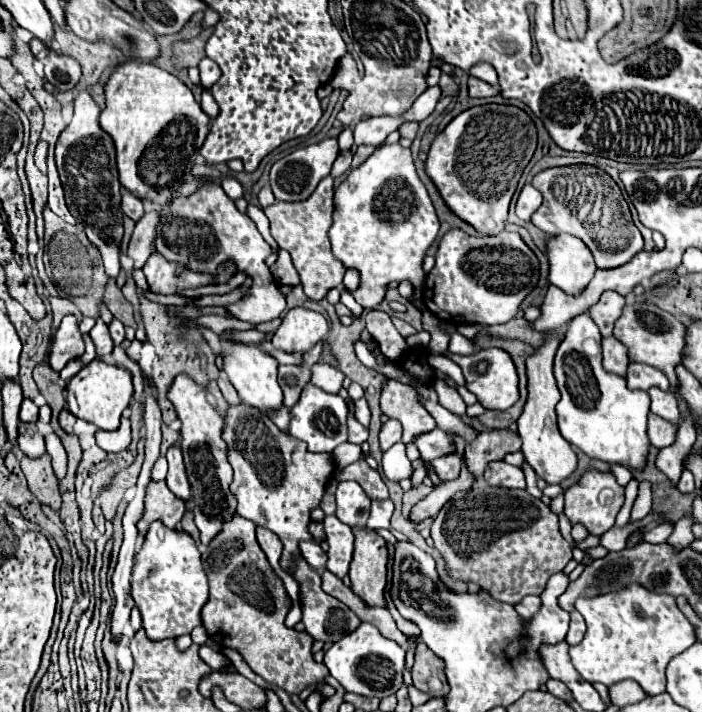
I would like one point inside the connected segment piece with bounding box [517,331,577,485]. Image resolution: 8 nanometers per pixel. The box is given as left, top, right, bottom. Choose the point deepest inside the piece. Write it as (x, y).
(546, 451)

